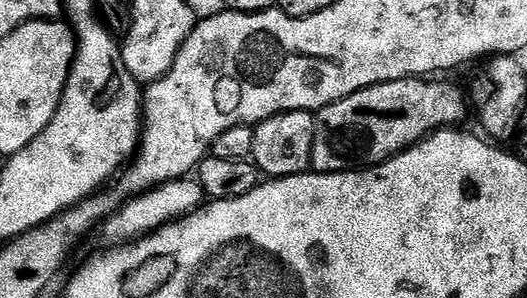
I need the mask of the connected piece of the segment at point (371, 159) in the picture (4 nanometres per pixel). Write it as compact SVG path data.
M405 77L356 91L344 99L317 110L314 119L314 142L310 164L315 173L348 173L351 169L364 169L392 159L396 154L429 137L440 129L461 126L468 113L468 97L446 79L419 79Z

